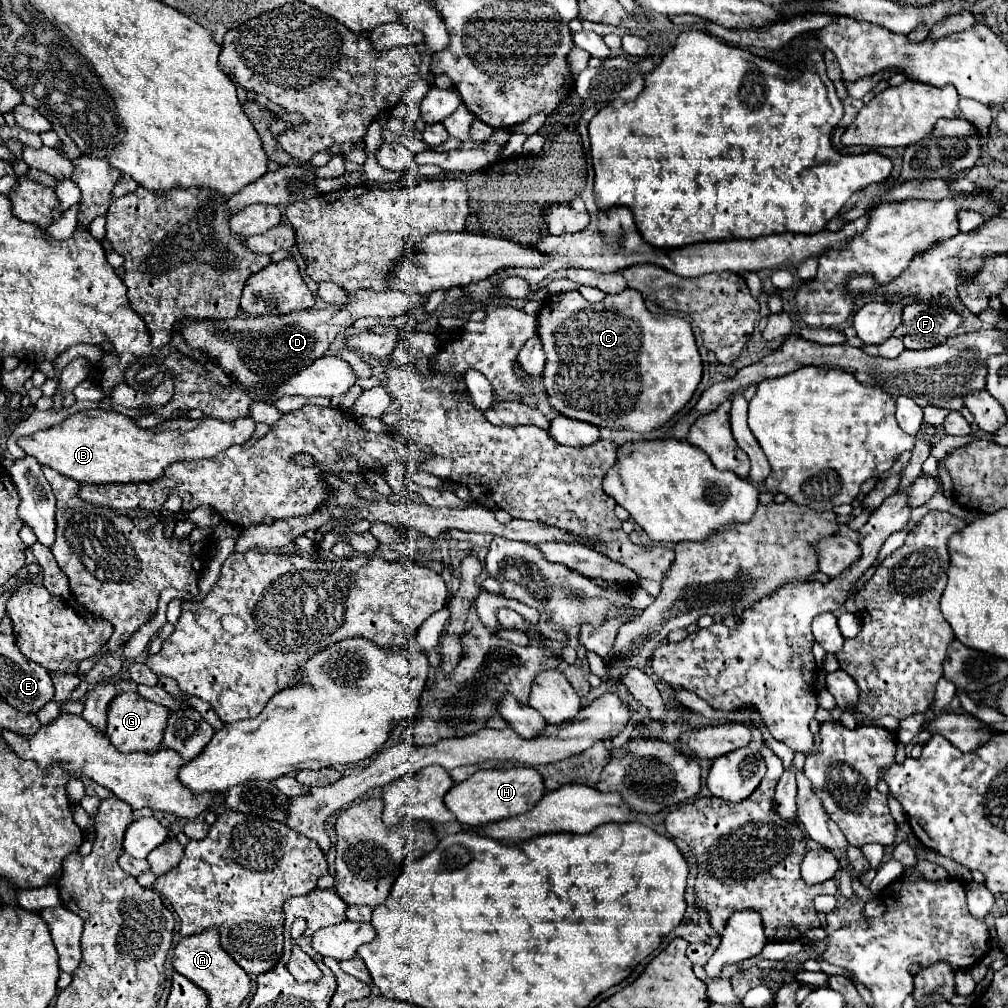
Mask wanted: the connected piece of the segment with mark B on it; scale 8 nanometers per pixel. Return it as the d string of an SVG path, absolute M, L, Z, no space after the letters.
M83 410L71 414L67 422L39 430L31 436L19 438L17 444L25 454L77 482L87 484L127 484L153 482L161 478L163 470L179 460L213 458L231 444L243 444L255 430L253 418L239 418L237 422L223 422L215 418L173 419L154 428L143 430L131 418L103 410Z

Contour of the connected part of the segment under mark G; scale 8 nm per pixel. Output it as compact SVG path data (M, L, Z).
M137 692L117 694L107 710L105 734L119 752L139 752L139 750L149 752L149 750L155 750L161 746L161 736L165 730L167 716L169 716L169 708L149 702L143 696L139 696Z

